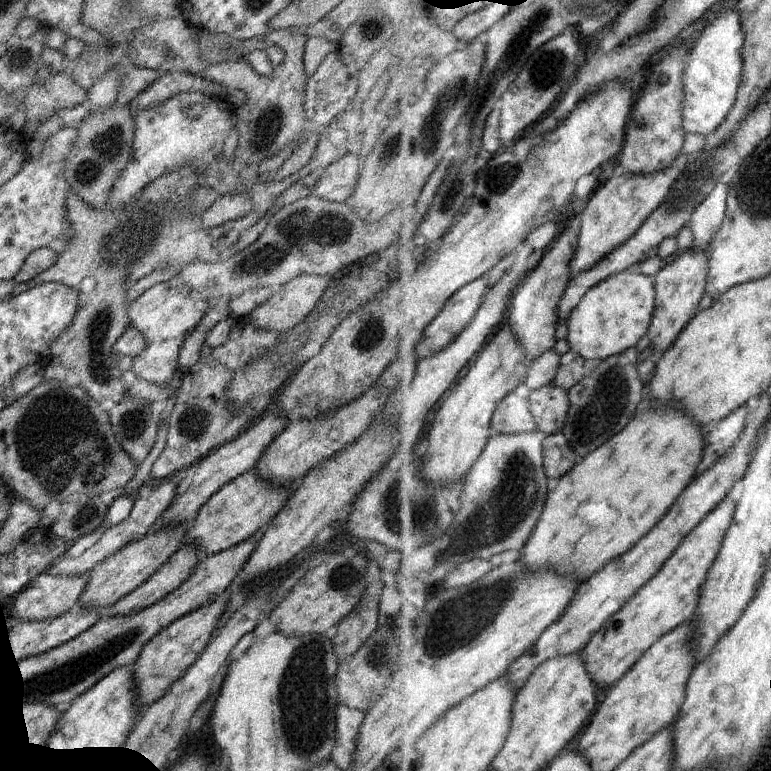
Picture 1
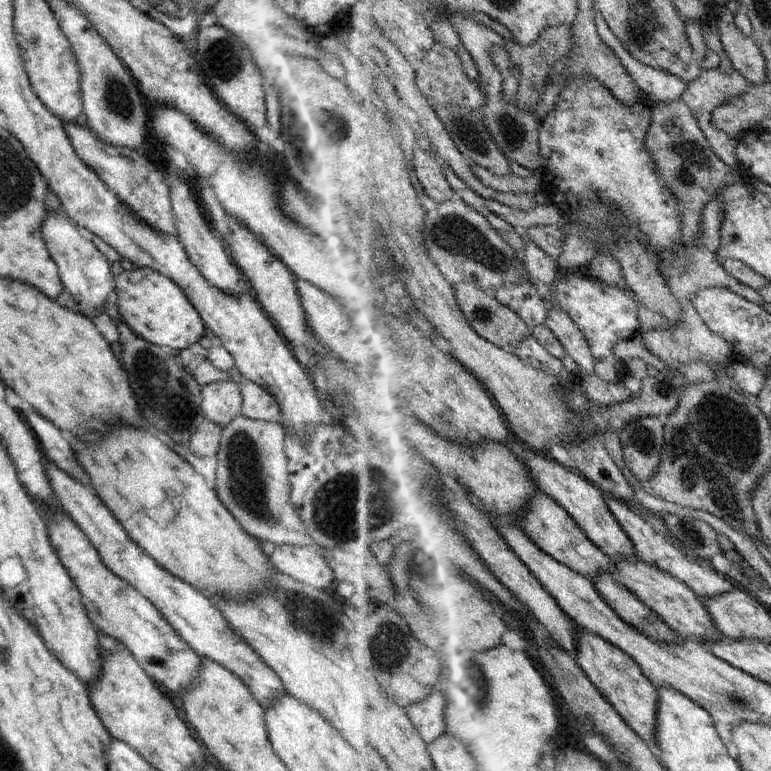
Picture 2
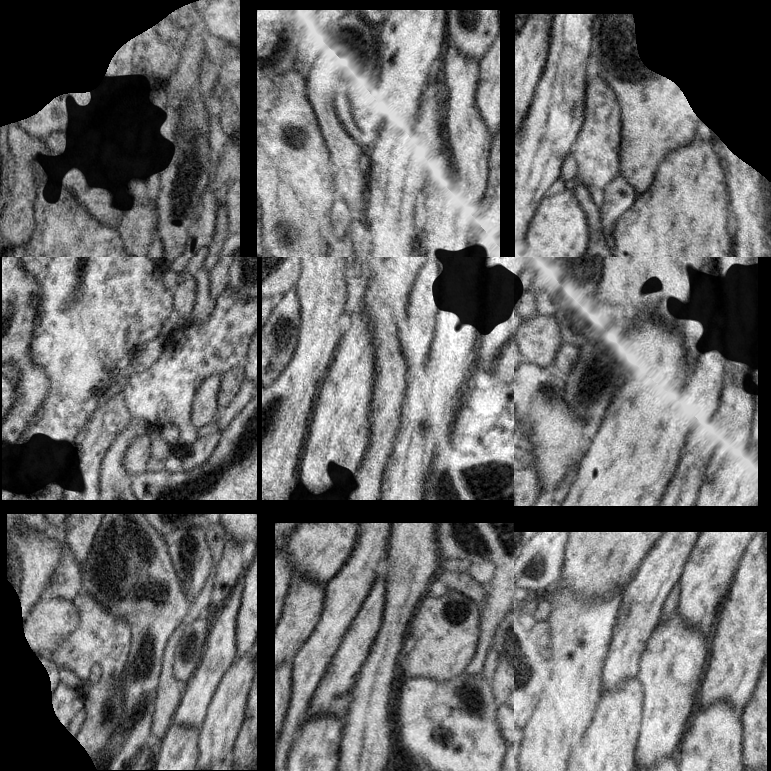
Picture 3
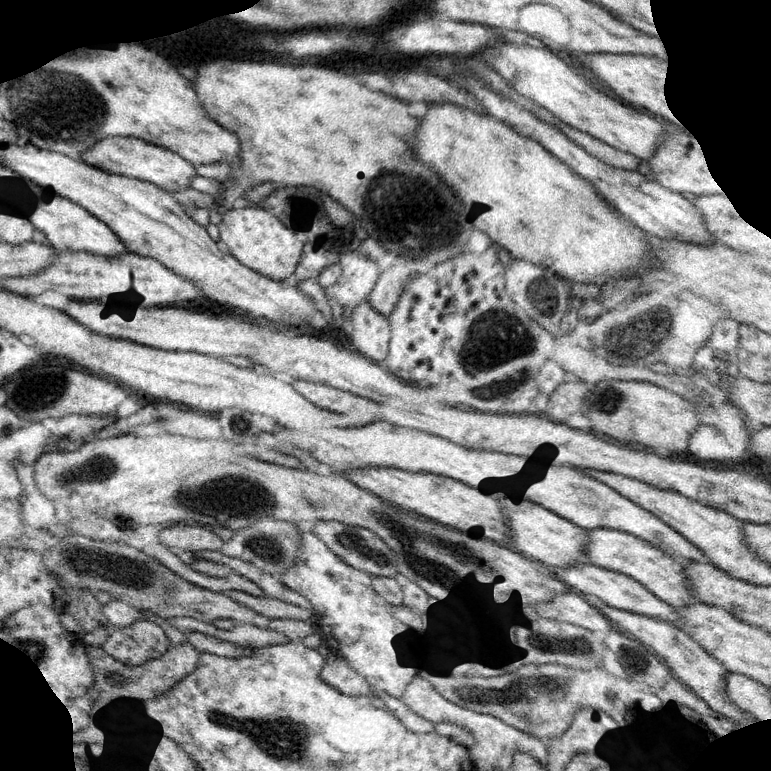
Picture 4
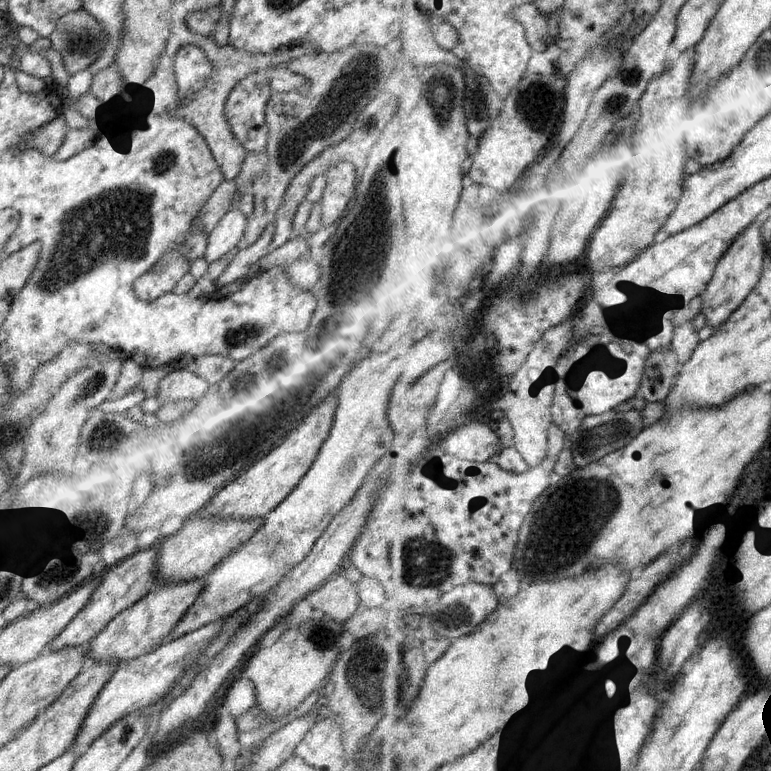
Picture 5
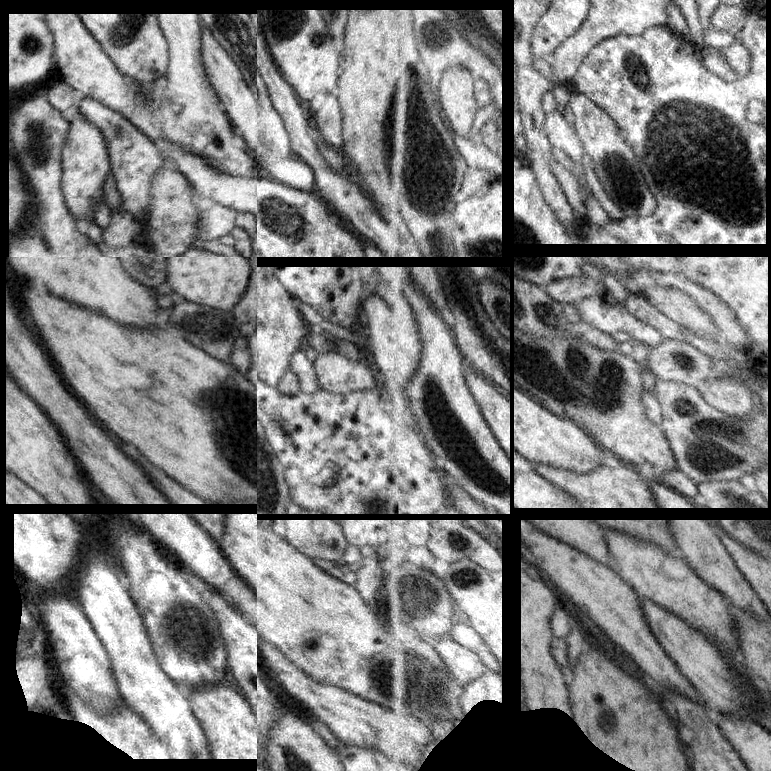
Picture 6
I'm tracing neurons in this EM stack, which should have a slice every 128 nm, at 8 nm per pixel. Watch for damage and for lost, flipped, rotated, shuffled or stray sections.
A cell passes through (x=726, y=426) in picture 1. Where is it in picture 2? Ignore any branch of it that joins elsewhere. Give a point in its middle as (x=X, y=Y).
(x=53, y=450)

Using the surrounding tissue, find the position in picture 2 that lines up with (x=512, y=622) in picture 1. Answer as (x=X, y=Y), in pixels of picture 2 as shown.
(x=255, y=613)

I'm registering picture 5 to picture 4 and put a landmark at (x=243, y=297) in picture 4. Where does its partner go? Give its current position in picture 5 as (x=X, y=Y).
(x=561, y=336)

